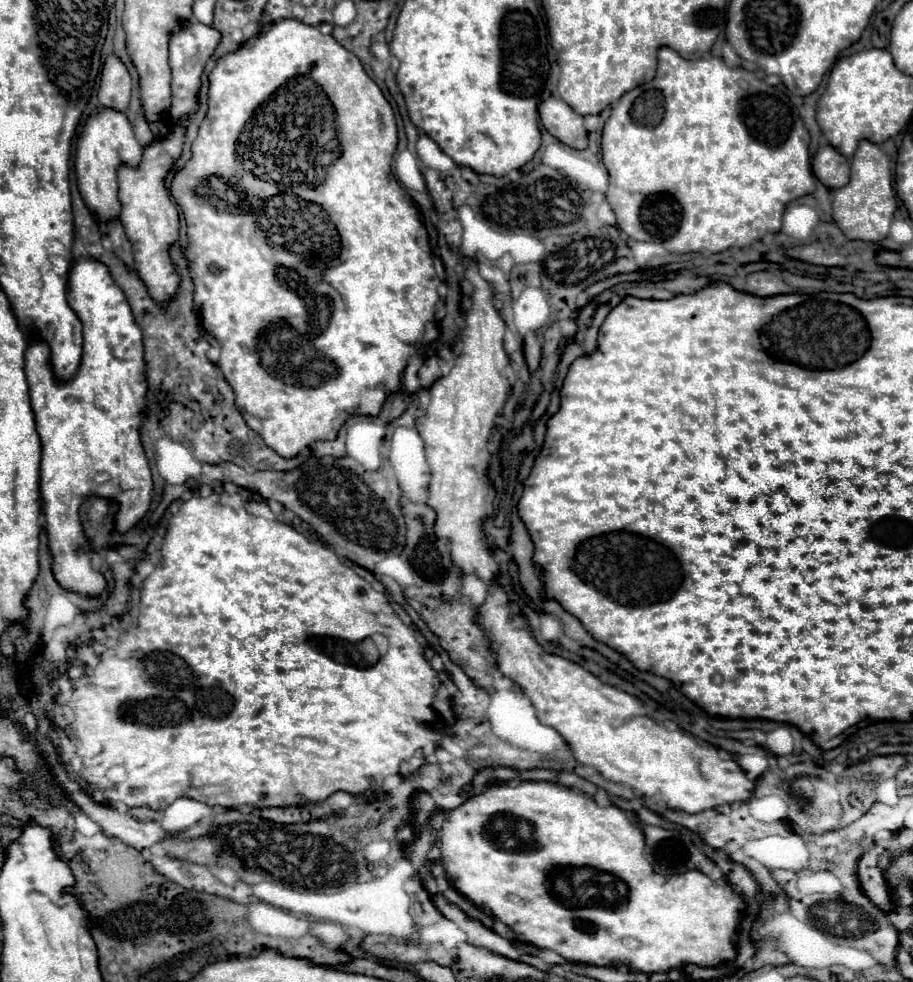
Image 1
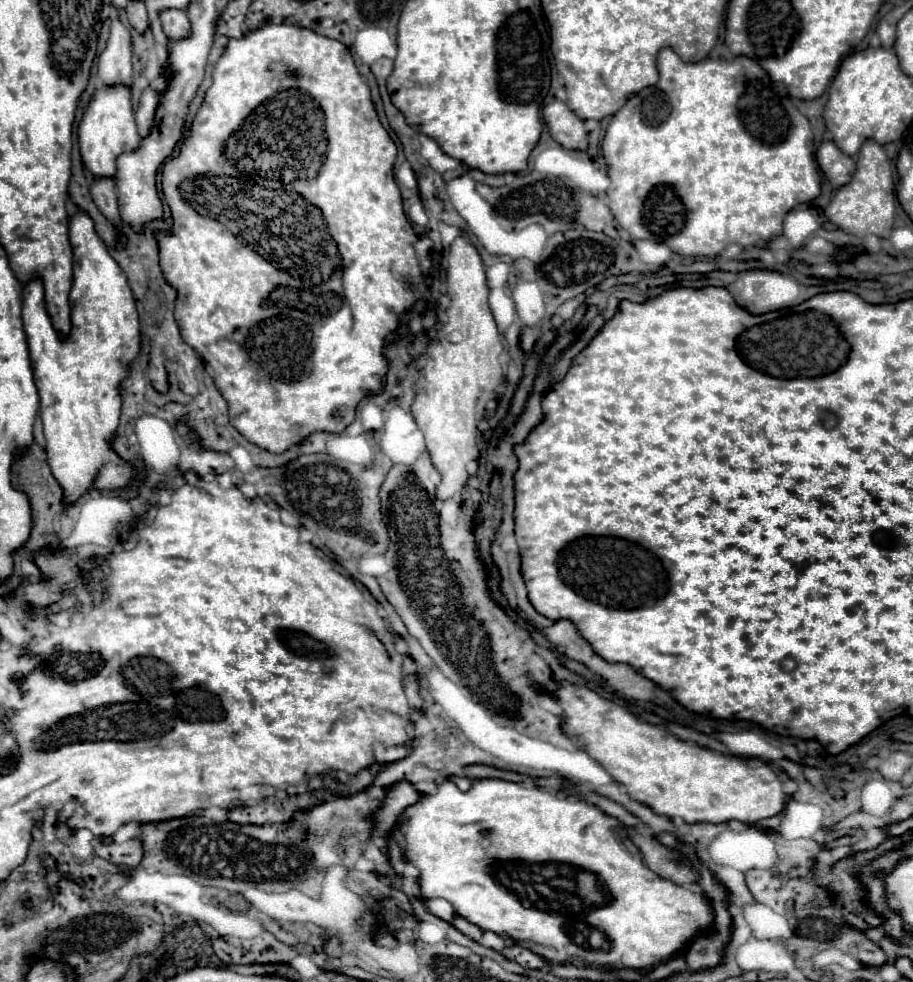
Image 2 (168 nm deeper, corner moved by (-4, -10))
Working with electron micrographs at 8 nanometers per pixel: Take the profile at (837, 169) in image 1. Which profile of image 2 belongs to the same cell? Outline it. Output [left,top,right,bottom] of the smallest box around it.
[817,142,855,188]

